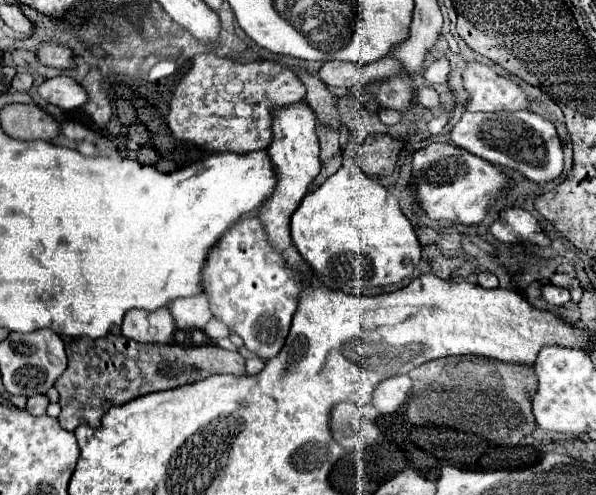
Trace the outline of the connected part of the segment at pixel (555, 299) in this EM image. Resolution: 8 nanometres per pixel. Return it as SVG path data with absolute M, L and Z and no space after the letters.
M546 284L546 286L542 286L542 298L552 306L564 306L570 302L570 292L566 288Z

